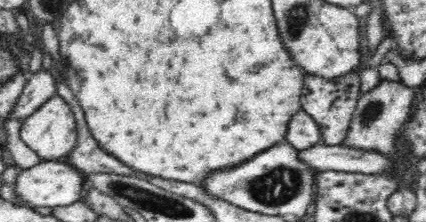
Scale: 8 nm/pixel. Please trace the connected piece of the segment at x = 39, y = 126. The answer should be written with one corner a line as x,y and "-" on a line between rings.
59,96
47,100
40,110
35,111
22,122
20,137
25,144
34,150
45,162
66,161
78,141
77,123
68,103

